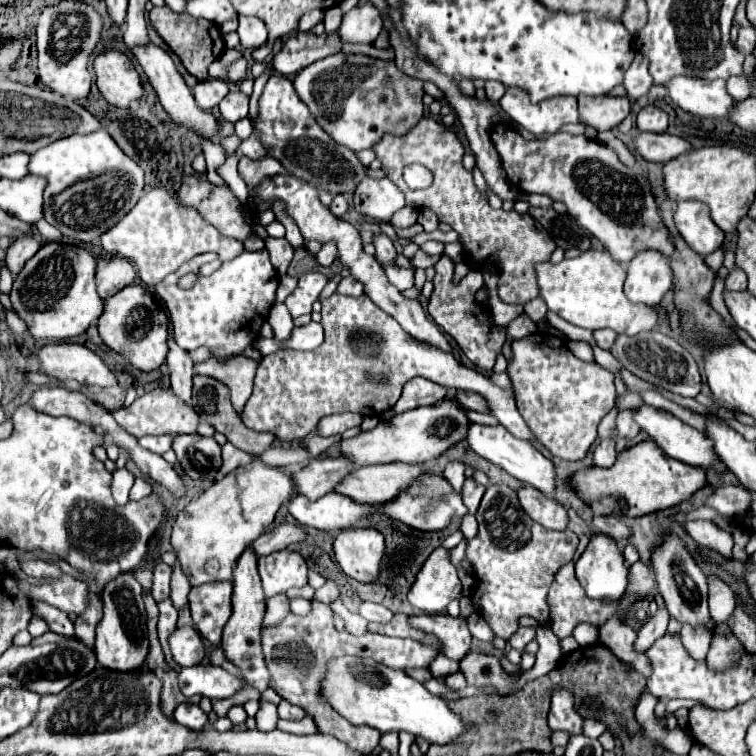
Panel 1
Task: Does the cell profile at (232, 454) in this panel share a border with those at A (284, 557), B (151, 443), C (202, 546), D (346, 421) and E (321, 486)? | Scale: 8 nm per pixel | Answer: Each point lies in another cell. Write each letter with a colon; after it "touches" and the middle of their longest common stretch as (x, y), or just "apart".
A: apart
B: apart
C: touches (237, 469)
D: apart
E: apart

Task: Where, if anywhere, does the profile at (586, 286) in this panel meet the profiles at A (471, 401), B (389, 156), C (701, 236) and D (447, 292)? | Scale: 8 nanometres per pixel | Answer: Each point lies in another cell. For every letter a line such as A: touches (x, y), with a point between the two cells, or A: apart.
A: apart
B: touches (536, 276)
C: apart
D: apart

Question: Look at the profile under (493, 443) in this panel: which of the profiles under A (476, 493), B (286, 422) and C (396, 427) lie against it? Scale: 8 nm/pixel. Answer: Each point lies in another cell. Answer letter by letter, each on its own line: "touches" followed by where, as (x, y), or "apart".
A: apart
B: touches (511, 433)
C: touches (467, 430)

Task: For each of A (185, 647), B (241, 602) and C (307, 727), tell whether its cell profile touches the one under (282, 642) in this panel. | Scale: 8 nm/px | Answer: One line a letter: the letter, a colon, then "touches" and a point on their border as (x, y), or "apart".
A: apart
B: touches (264, 658)
C: touches (313, 720)

